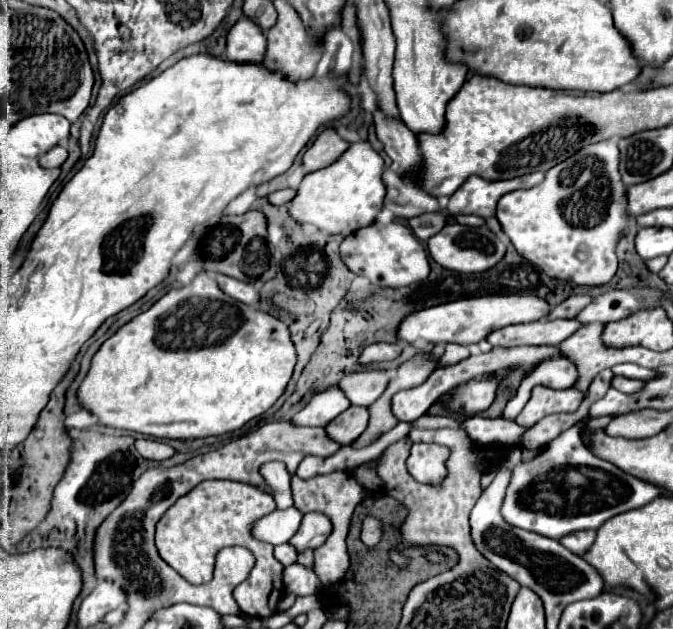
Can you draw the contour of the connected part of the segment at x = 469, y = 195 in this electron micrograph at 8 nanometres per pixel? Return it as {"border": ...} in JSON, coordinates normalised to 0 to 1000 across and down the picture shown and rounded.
{"border":[[[792,273],[792,277],[780,277],[774,283],[736,286],[736,289],[700,280],[667,315],[664,334],[676,343],[679,340],[706,340],[715,347],[730,347],[738,340],[741,315],[747,315],[753,305],[762,305],[771,299],[792,299],[801,289],[807,289],[807,283],[810,283],[807,273]]]}

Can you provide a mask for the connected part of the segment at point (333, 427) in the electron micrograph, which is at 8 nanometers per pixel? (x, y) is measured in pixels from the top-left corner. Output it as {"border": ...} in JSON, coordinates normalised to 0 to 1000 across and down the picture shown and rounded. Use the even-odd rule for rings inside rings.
{"border":[[[519,645],[510,658],[504,658],[498,668],[492,668],[483,684],[504,706],[522,706],[542,687],[545,668],[548,668],[545,649]]]}

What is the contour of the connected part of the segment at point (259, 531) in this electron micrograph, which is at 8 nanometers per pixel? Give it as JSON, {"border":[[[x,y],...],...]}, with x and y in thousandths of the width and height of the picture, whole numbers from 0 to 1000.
{"border":[[[438,804],[426,811],[412,808],[403,817],[385,824],[385,830],[379,830],[379,836],[373,839],[373,852],[385,855],[388,862],[400,862],[406,868],[423,865],[441,846],[447,824],[450,817]]]}

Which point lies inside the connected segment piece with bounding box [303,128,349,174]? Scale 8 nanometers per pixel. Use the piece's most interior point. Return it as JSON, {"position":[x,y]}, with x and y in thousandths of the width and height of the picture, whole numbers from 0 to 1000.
{"position":[489,232]}

